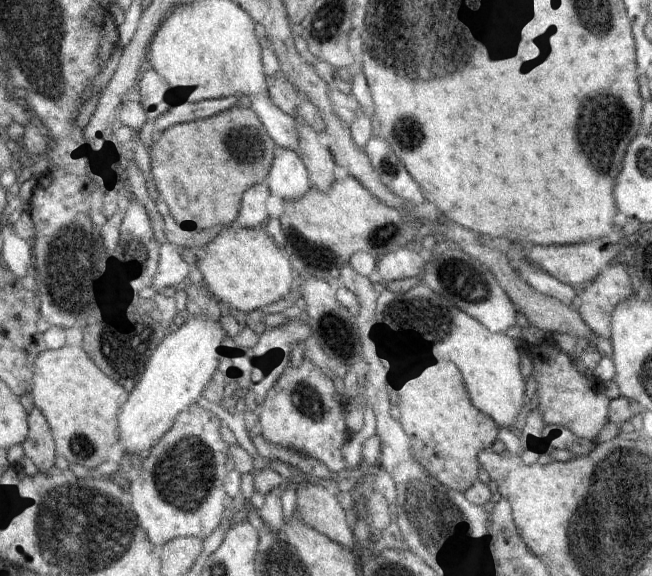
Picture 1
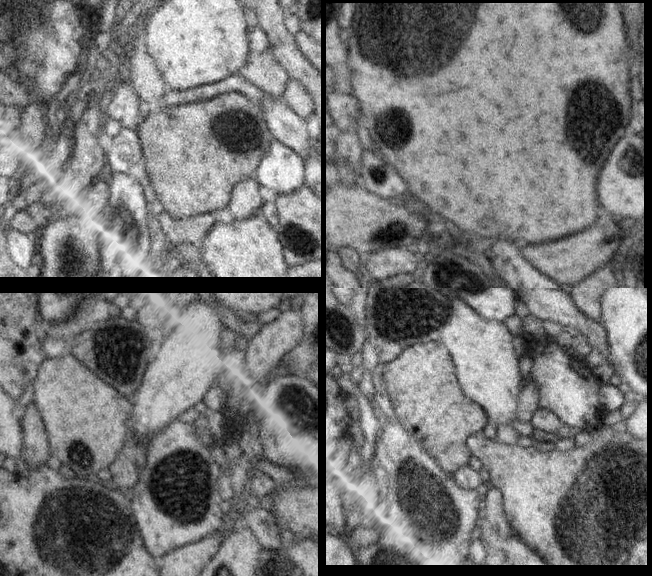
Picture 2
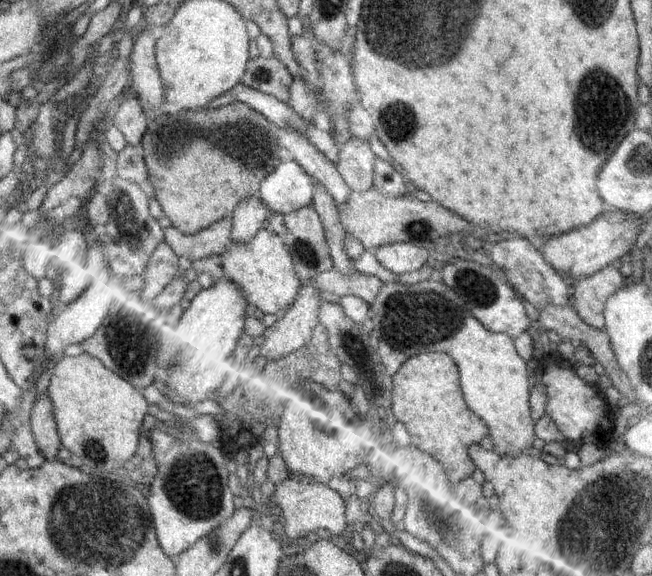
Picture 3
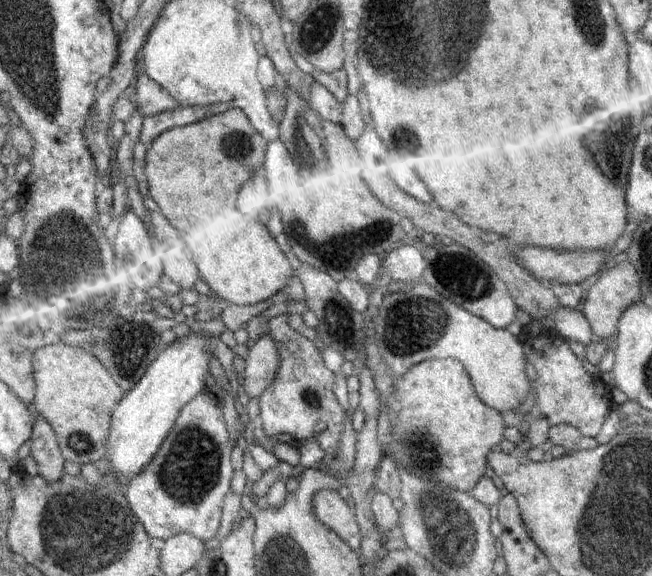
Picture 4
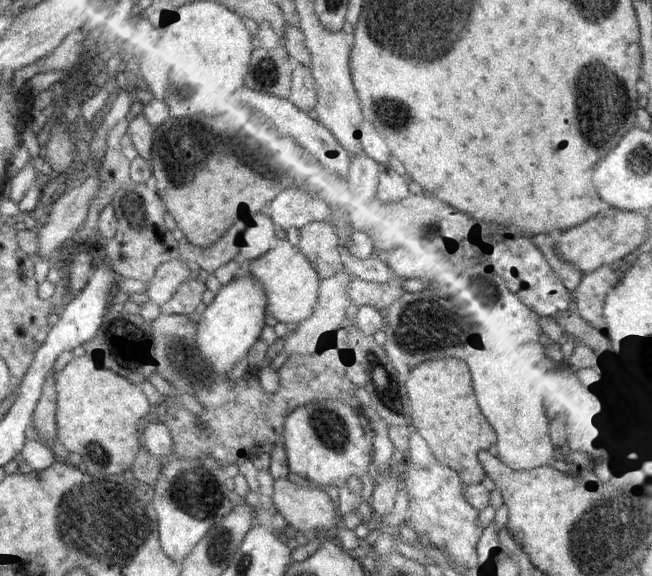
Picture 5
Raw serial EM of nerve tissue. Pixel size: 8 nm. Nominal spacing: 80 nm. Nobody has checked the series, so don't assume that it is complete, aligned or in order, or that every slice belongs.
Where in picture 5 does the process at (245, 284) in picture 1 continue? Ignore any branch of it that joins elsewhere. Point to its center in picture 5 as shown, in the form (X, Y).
(293, 285)

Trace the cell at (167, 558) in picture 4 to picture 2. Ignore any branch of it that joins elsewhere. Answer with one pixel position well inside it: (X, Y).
(183, 566)

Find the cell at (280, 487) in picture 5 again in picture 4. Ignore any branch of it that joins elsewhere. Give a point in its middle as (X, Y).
(330, 507)

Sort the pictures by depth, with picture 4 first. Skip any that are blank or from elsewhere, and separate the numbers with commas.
4, 1, 2, 3, 5

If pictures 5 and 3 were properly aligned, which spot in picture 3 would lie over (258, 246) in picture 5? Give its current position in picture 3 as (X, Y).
(248, 239)

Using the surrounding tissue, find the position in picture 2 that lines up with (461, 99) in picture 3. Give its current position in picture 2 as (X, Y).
(454, 102)

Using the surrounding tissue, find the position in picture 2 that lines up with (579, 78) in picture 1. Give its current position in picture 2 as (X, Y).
(567, 78)

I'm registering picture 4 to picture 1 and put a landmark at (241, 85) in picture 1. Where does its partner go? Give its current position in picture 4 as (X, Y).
(235, 87)

